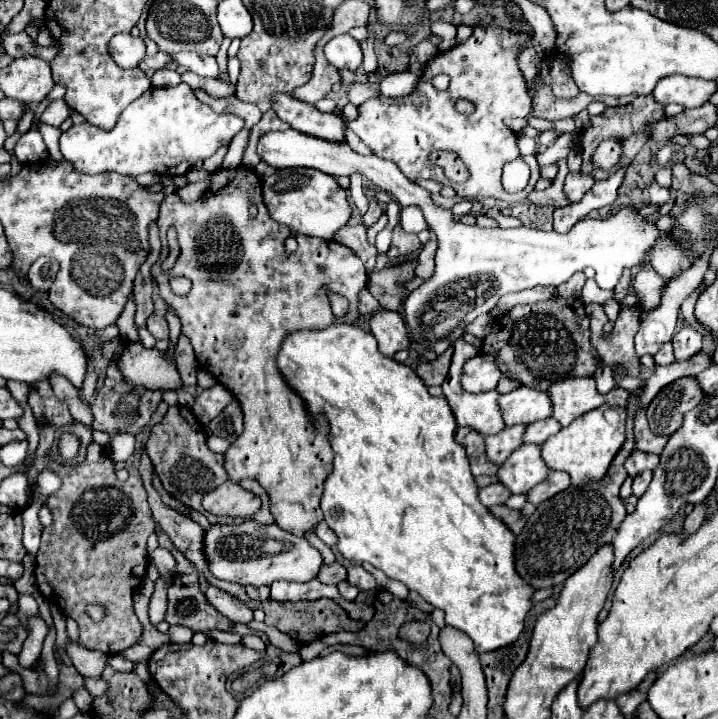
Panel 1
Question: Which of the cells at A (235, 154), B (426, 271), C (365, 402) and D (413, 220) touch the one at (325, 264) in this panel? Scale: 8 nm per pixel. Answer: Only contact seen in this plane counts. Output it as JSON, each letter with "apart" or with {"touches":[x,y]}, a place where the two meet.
{"A":{"touches":[230,169]},"B":"apart","C":{"touches":[281,374]},"D":"apart"}

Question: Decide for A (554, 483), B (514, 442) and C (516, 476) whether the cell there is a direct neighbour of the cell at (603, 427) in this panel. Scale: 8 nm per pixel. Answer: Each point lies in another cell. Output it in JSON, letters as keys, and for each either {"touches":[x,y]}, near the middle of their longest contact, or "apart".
{"A":{"touches":[564,472]},"B":"apart","C":{"touches":[543,458]}}

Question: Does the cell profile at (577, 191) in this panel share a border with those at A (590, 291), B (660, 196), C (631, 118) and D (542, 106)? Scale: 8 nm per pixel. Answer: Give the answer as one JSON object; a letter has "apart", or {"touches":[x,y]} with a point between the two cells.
{"A":"apart","B":"apart","C":{"touches":[588,173]},"D":"apart"}

